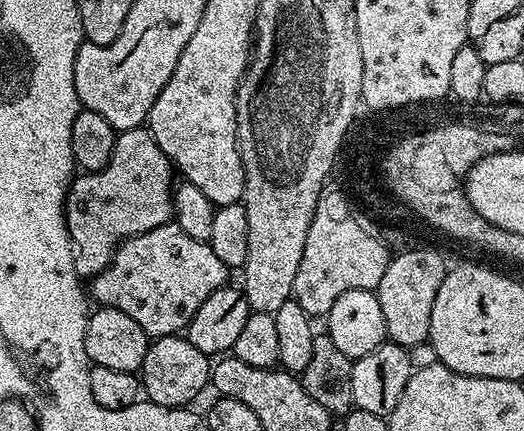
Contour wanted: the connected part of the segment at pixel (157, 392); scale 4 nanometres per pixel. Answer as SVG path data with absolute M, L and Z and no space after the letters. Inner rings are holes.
M180 334L163 335L150 342L147 357L143 357L139 378L144 398L148 402L157 403L161 407L189 407L192 399L204 387L210 386L211 359L195 349L188 337Z

